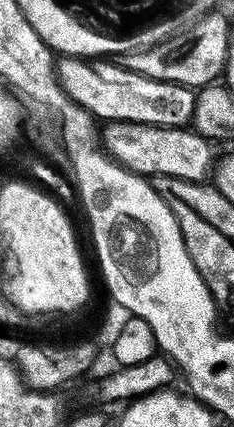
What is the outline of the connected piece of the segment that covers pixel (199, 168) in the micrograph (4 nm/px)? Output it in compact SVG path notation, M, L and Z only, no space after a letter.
M122 121L107 122L103 128L103 133L102 130L100 133L103 150L118 164L139 176L171 176L201 182L213 168L211 142L191 128L158 127Z

